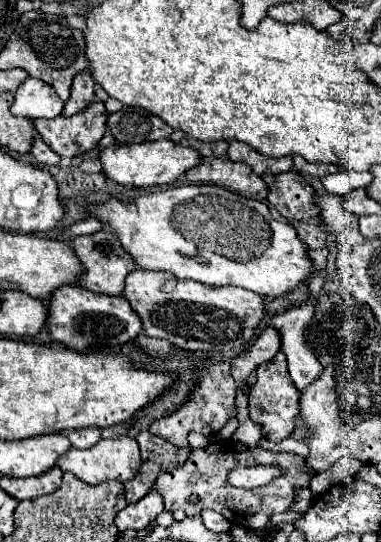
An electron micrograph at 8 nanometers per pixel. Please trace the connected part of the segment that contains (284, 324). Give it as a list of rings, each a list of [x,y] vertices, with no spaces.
[[[324,269],[308,283],[312,298],[309,299],[307,303],[298,306],[298,308],[290,308],[290,310],[286,310],[286,312],[282,312],[282,314],[276,314],[276,316],[272,316],[272,318],[268,320],[268,326],[274,328],[274,330],[278,330],[280,338],[282,338],[282,352],[286,354],[286,360],[288,360],[288,372],[290,372],[290,378],[292,378],[292,382],[296,384],[298,390],[304,390],[304,388],[306,388],[310,382],[314,382],[314,380],[320,376],[320,372],[324,370],[322,364],[318,362],[318,358],[312,354],[312,350],[310,350],[310,348],[306,346],[306,342],[304,342],[304,326],[310,322],[310,318],[312,318],[312,314],[314,314],[315,305],[318,303],[320,292],[325,283],[325,275],[326,270]]]

